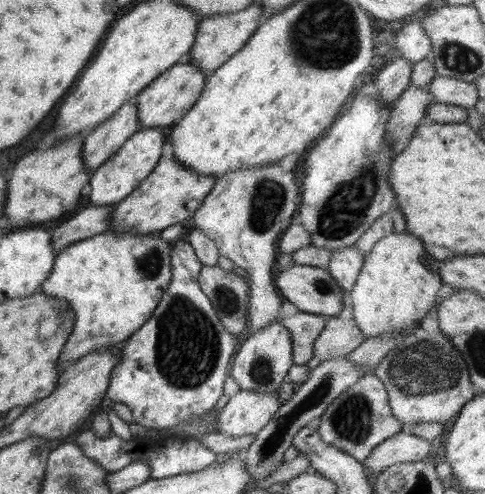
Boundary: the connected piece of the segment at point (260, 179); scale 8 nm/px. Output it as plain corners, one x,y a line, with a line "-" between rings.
272,163
226,173
225,176
217,178
212,191
206,195
202,204
199,204
198,210
192,215
196,230
214,241
219,256
226,256
226,259
232,260
236,267
240,266
248,273
246,280
249,284
249,307
247,308
249,315
247,318
250,320
251,333
264,328
278,317
278,310
283,300
272,279
271,266
277,260
279,238
290,226
292,214
296,212
301,201
300,191
295,185
292,172
284,173
278,163

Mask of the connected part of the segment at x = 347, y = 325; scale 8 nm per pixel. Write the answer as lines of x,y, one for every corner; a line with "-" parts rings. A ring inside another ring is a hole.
349,315
329,317
328,323
316,338
313,356
319,362
335,356
346,356
366,340
356,321

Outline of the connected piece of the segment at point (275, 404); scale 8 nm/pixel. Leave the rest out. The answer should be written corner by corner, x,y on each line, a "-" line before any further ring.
240,390
220,410
215,430
228,436
248,436
264,428
280,408
278,393
262,395

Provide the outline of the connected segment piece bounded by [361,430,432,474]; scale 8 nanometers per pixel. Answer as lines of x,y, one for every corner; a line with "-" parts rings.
406,430
383,440
361,463
367,473
380,474
382,470
393,464
427,459
431,451
430,441

